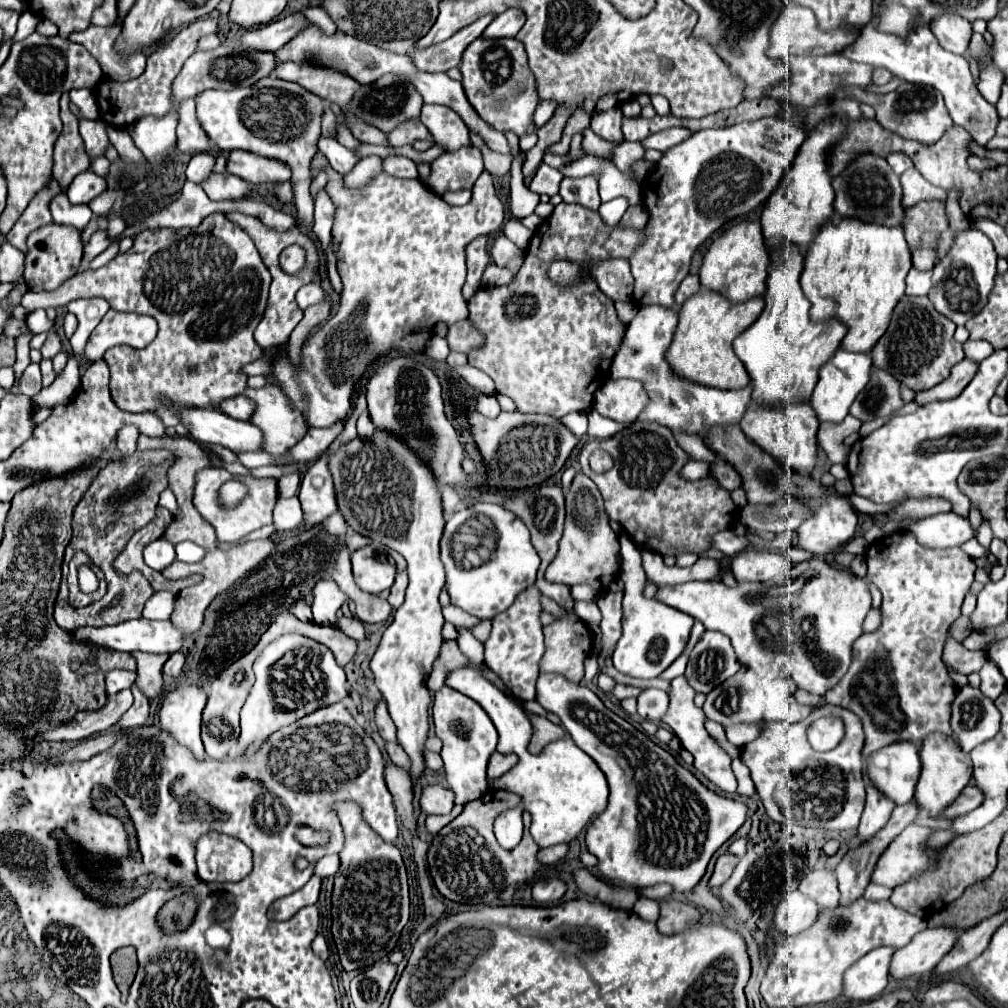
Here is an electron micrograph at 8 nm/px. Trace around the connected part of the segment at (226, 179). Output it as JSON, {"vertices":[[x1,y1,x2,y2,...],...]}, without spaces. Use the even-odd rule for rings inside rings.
{"vertices":[[211,173,203,189,211,201,239,201,251,195,251,185,235,175]]}

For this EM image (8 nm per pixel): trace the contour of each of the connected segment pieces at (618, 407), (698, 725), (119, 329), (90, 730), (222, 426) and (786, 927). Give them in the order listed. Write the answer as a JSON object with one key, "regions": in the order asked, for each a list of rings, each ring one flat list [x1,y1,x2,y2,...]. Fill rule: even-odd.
{"regions":[[[637,379,607,381,595,391,593,409,619,423,633,423,637,415,647,407,649,393]],[[675,677,671,681,671,687,669,687,669,707,662,721,671,727,671,731,675,731,675,735,681,741,681,745,695,757,695,767,709,781,713,781,723,793,735,797,737,779,735,779,733,769,731,769,731,755,707,733,707,729,705,729,705,714,702,708,695,705,694,699,695,691,687,683,687,679,685,677]],[[109,309,107,315,101,319,101,323,93,329,87,347,85,357,89,361,103,359,101,355,113,347,113,345,129,345,136,349,147,347,157,335,157,322,147,315,135,313,119,313]],[[124,689,107,697,105,707,101,707,99,711,81,711,75,715,73,721,59,725,51,731,39,733,37,739,39,741,83,741,91,735,111,729,121,719,121,715,133,705,133,701,131,690]],[[185,407,181,409,179,419,187,427,191,439,195,439,197,443,219,443,231,451,259,451,261,431,249,421,239,421,229,415,223,415,221,411,203,409,203,407]],[[789,891,783,901,777,907,775,913,775,925,777,929,787,935,799,935,803,931,807,931,819,915,819,907,815,907,815,903,811,903,811,899,807,899,801,891]]]}

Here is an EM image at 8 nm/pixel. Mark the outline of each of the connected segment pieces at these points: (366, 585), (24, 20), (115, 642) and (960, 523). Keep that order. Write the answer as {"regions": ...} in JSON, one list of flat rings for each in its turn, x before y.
{"regions":[[[365,545,351,553,353,577,359,589,367,593,381,593,389,589,395,581,395,561,381,549,373,545]],[[25,11,25,13,21,13,21,19,19,19,19,27,17,27,17,33,15,33,13,41,25,39,27,35,31,35,31,31,35,31,37,23,39,23,39,17,37,17,33,11]],[[131,619,131,621,123,621,119,625,105,625,105,627,79,627,71,633,75,639,75,643,93,643,95,647,109,647,109,649,119,649,119,651,167,651,167,653,175,653,181,649,183,643,183,635,179,629,173,627,171,621,149,621,149,619]],[[953,511,937,513,917,521,911,527,911,533,919,539,919,543,925,543,927,547,939,547,939,549,959,547,967,539,975,537,975,529,971,527,971,521]]]}

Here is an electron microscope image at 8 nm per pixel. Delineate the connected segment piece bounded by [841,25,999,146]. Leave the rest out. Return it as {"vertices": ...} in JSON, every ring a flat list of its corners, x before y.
{"vertices":[[867,25,859,33,859,37,849,47,845,47,841,51,841,55,845,55,847,59,851,59,855,63,867,63,867,65,873,65,873,67,885,67,895,77,899,77,903,81,921,83,921,85,925,83,925,85,931,85,931,87,939,89,943,93,943,97,945,97,945,105,947,105,955,125,969,131,969,135,980,146,985,146,995,135,995,127,997,127,997,121,999,121,997,111,977,91,977,87,973,83,969,61,965,57,959,57,959,55,953,55,953,53,945,51,939,45,939,41,935,39,935,35,931,33,929,27,925,27,925,25,913,27,909,37,901,39,897,35,879,33,873,25]]}

